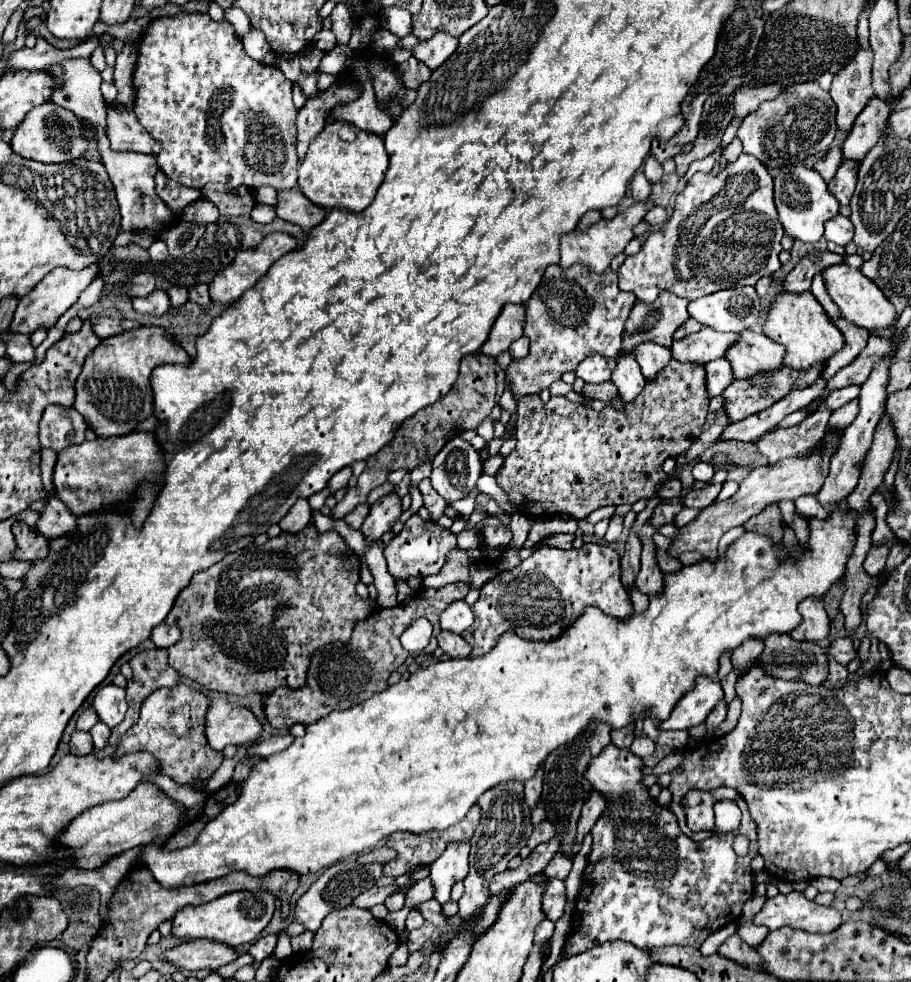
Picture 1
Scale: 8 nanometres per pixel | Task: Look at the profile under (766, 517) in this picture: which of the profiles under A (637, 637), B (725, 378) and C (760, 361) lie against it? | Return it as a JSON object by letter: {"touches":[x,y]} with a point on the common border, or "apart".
{"A":{"touches":[764,533]},"B":"apart","C":"apart"}

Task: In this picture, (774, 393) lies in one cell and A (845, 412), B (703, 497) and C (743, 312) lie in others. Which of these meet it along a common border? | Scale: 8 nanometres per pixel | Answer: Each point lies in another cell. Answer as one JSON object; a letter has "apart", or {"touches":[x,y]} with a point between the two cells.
{"A":"apart","B":"apart","C":"apart"}

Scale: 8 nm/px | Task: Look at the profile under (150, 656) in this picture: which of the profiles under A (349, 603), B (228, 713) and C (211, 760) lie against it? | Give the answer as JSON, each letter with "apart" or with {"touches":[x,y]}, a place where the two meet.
{"A":{"touches":[170,665]},"B":"apart","C":{"touches":[139,712]}}

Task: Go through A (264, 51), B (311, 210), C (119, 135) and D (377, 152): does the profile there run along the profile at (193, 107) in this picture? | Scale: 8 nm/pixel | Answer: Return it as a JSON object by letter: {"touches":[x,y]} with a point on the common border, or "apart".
{"A":{"touches":[250,56]},"B":{"touches":[288,189]},"C":{"touches":[142,125]},"D":{"touches":[297,172]}}

